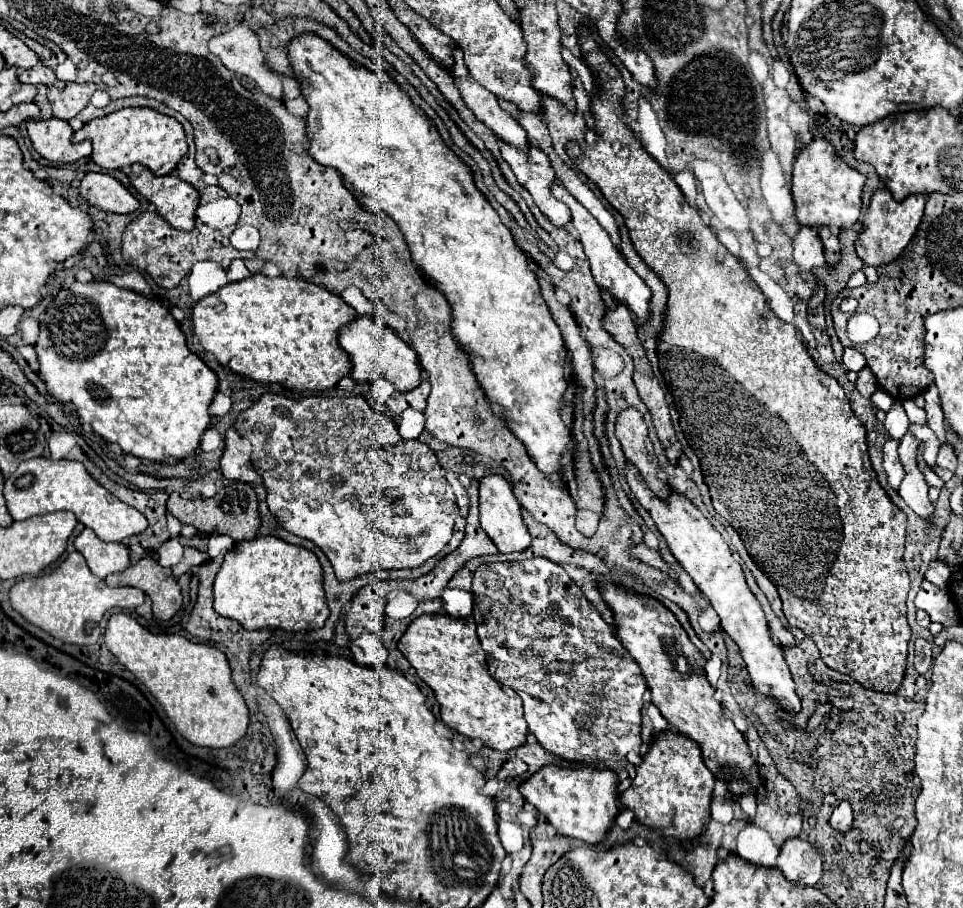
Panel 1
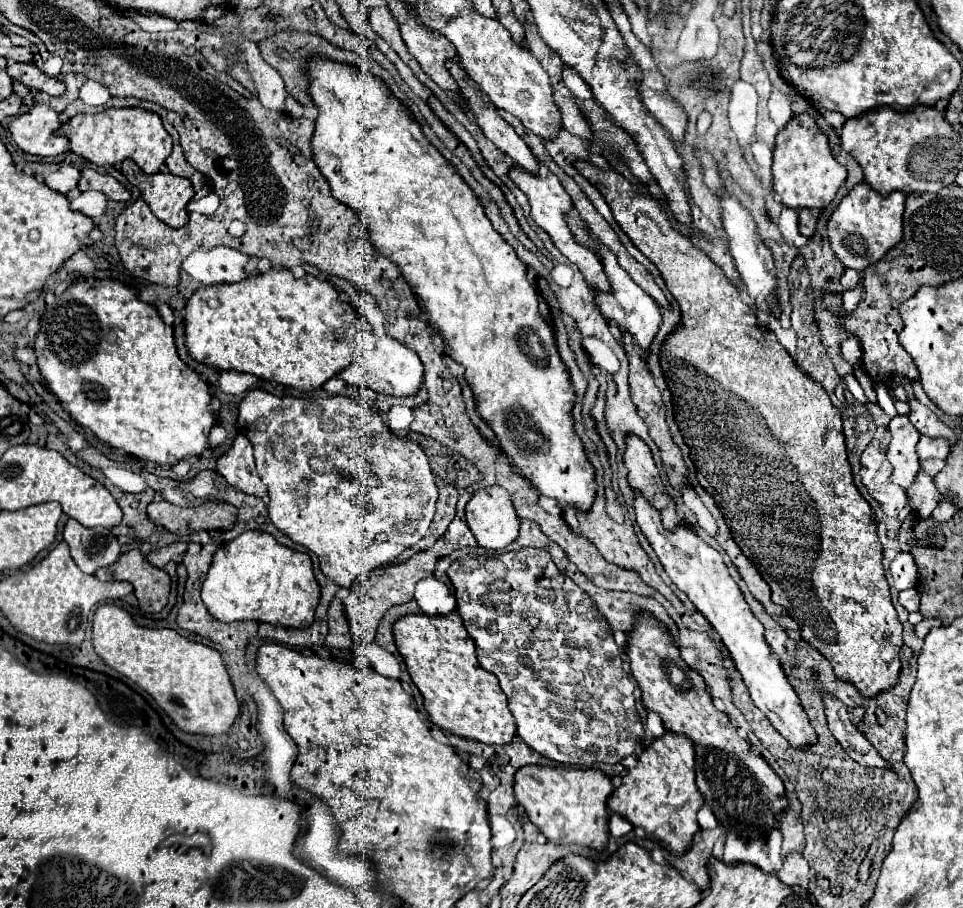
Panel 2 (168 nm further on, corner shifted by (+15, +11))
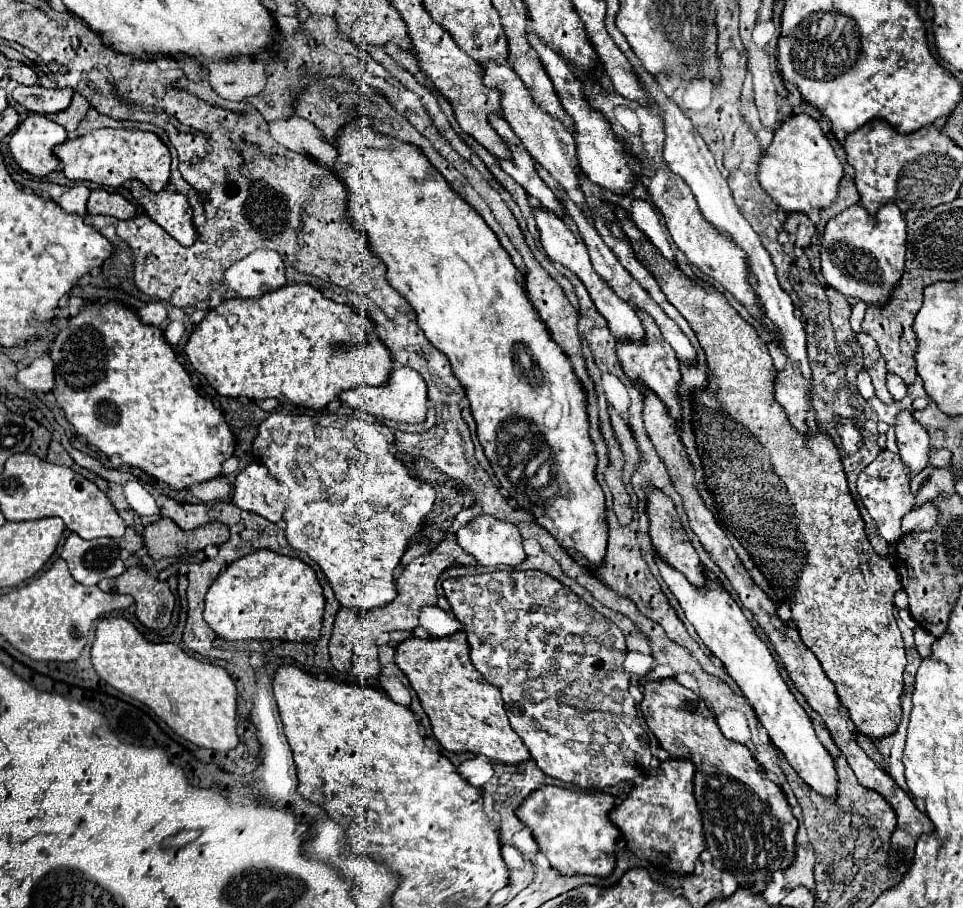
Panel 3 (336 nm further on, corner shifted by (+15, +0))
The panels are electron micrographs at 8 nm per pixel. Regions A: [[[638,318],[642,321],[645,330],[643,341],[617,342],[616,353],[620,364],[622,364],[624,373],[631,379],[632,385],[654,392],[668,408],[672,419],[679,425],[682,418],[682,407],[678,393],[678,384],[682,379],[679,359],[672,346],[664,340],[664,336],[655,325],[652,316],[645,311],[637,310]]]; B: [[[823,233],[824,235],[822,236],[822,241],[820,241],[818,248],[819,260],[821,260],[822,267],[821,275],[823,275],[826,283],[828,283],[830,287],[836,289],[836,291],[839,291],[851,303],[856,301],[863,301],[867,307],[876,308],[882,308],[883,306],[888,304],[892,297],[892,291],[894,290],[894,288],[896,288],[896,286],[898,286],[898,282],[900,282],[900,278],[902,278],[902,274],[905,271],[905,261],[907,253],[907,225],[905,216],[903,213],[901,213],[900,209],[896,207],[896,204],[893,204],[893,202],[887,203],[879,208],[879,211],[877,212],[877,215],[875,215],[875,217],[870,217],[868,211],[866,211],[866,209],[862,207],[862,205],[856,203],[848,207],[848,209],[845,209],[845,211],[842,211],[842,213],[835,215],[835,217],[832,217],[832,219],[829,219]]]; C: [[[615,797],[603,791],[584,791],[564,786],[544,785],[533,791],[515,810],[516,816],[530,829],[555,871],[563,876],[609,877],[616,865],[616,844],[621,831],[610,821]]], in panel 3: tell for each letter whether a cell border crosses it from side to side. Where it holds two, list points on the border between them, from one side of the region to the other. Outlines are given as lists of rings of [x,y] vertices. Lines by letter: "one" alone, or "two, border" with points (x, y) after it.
A: one
B: one
C: one

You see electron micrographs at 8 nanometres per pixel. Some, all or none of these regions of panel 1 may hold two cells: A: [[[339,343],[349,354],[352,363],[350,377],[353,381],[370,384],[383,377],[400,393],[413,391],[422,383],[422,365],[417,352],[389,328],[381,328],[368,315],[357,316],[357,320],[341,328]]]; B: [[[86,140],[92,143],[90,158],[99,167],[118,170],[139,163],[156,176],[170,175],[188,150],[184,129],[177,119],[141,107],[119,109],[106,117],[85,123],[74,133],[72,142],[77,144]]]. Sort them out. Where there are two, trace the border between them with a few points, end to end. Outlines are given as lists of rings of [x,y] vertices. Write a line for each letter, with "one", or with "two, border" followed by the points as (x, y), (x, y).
A: one
B: one

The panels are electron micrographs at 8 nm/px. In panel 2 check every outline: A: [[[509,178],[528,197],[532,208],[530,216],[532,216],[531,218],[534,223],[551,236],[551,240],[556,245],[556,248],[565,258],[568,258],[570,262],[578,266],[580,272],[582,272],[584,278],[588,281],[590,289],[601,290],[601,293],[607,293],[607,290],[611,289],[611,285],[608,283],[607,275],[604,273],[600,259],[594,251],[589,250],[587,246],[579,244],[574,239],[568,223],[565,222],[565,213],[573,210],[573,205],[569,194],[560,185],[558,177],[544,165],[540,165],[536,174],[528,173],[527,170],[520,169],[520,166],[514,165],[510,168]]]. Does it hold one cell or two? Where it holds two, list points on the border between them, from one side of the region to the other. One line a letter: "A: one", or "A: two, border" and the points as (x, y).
A: one

